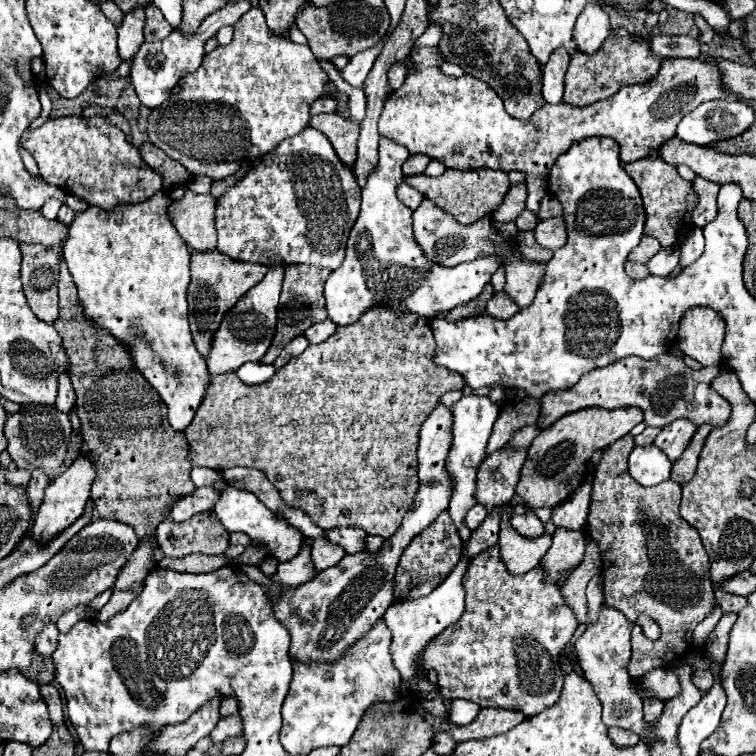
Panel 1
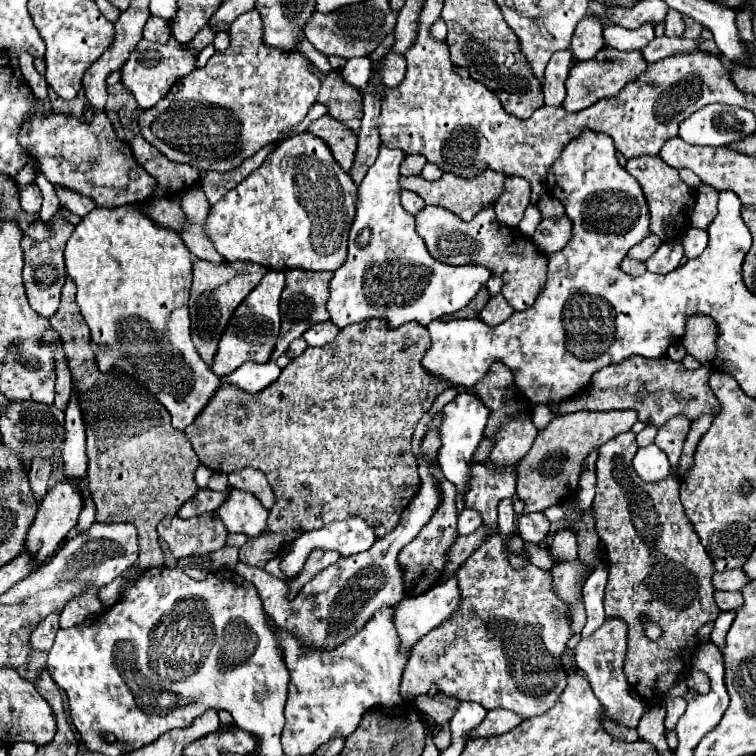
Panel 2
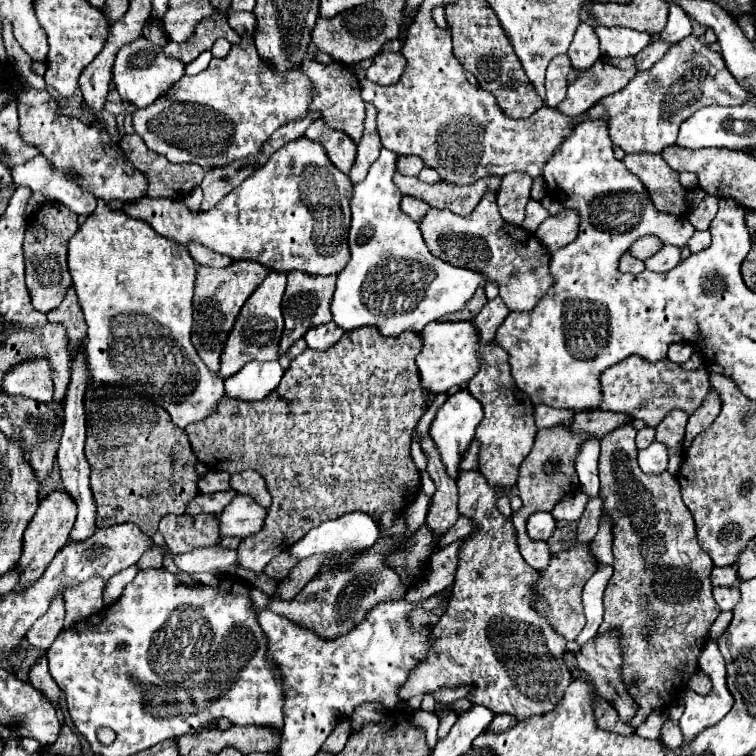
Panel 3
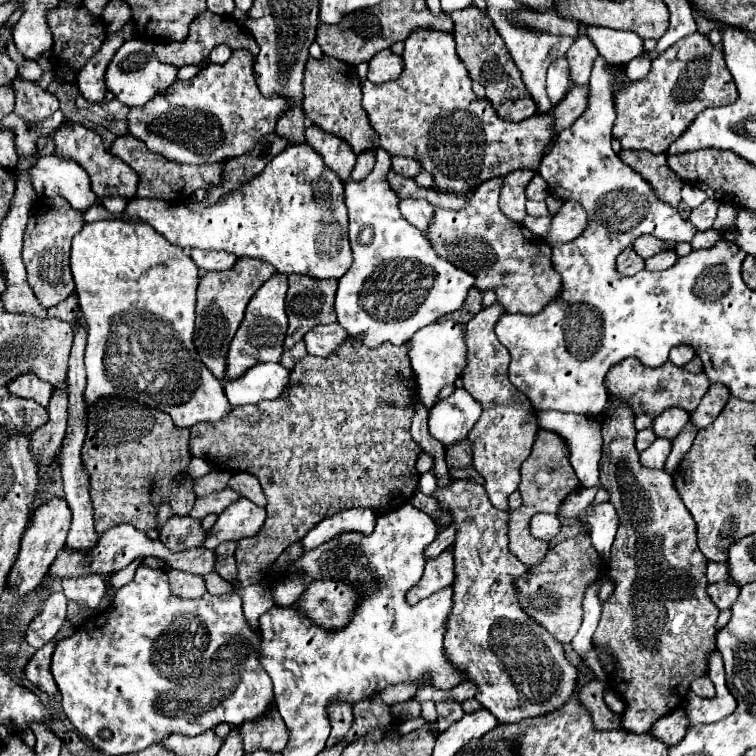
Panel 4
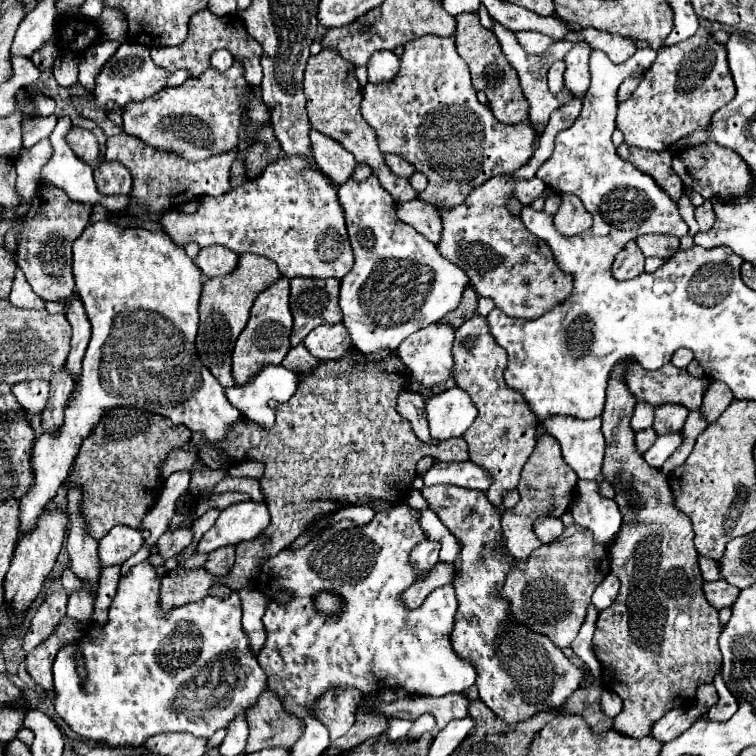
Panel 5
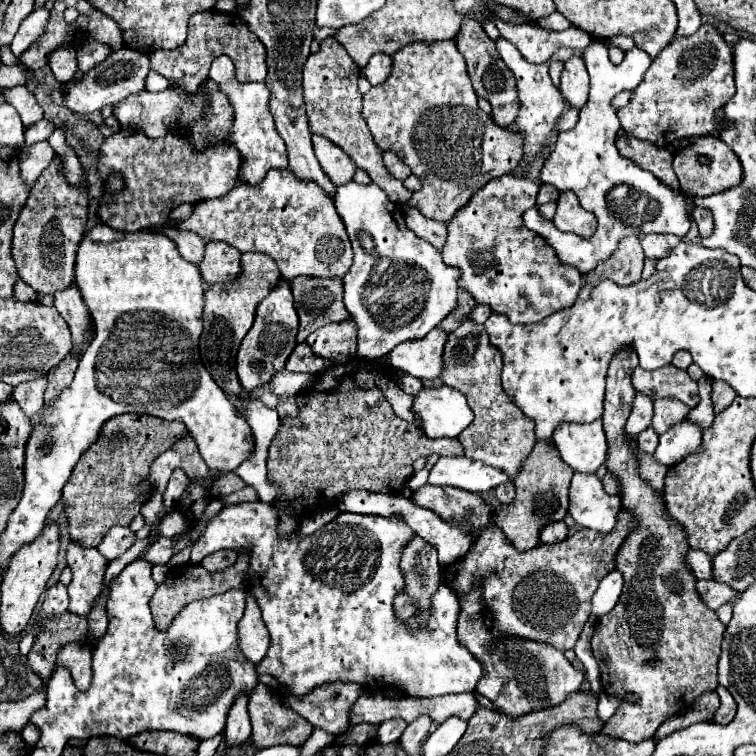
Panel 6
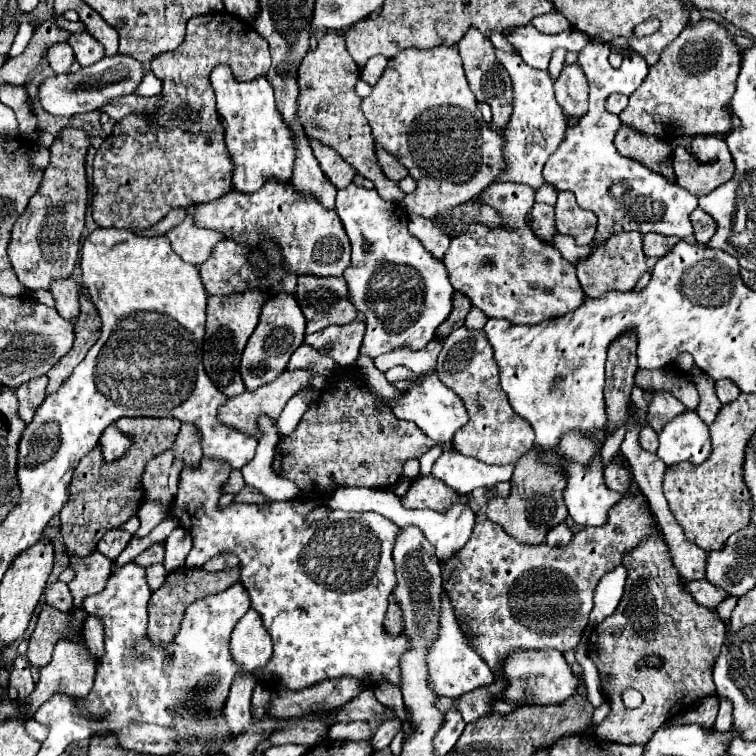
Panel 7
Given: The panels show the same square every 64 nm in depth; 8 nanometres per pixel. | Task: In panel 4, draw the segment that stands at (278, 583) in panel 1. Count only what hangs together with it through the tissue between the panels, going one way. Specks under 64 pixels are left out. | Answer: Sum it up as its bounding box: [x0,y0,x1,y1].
[300,508,376,552]

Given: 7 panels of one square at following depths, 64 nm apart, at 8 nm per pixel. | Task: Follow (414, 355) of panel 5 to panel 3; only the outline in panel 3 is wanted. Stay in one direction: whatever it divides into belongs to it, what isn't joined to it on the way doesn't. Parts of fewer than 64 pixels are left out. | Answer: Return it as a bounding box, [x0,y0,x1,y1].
[416,322,480,398]

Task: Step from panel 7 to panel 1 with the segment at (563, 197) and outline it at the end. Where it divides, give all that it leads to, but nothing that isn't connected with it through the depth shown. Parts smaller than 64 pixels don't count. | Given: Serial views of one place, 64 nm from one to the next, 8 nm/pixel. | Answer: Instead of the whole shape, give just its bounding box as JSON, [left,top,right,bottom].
[534,218,566,250]

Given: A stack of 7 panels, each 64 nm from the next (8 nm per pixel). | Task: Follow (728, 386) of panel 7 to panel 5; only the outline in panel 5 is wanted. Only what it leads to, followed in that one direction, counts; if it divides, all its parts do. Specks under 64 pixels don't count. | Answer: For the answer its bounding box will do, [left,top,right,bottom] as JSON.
[700,382,732,422]

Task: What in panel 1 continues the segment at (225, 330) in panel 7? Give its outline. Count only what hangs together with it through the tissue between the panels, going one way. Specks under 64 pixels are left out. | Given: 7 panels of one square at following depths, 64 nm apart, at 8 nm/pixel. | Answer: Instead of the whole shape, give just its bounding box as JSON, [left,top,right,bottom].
[188,248,268,356]

